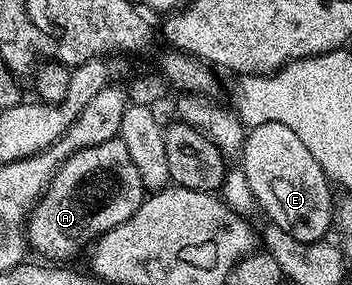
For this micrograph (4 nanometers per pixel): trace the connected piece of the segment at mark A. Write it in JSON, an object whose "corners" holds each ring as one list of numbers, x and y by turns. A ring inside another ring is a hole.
{"corners":[[120,137,107,140,106,143,98,144,94,147,83,148,77,151,76,154,66,160,62,168,58,170,58,174,54,176,53,183,47,187,45,194,38,200,37,206,34,208,33,213,28,219,28,245,31,247,32,253,42,254,42,259,45,260,59,260,55,258,73,258,81,249,84,251,86,248,92,247,93,243,101,238,107,232,111,232,111,228,115,228,119,224,123,224,123,220,127,220,133,215,140,207,141,203,145,201,147,191,143,180,139,180,139,171,135,169,135,164,131,160,131,152,127,152,127,144,121,142]]}

